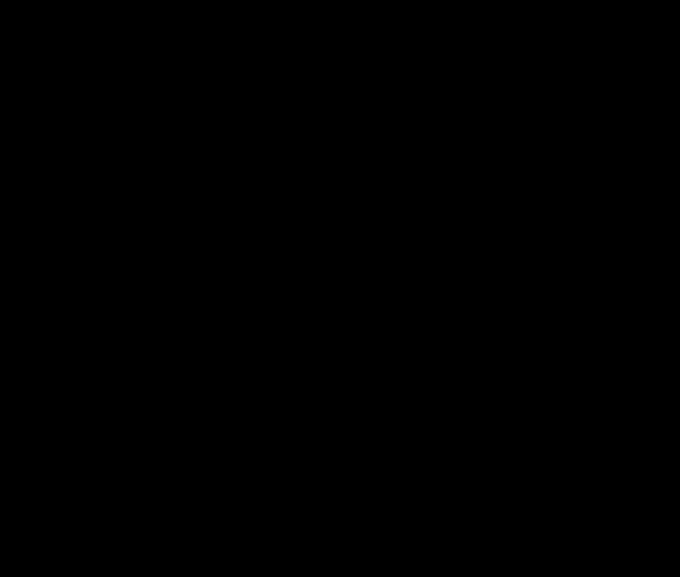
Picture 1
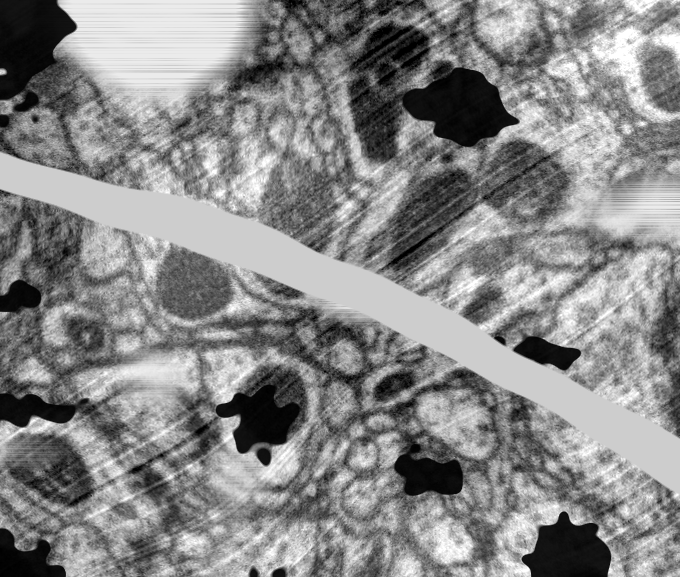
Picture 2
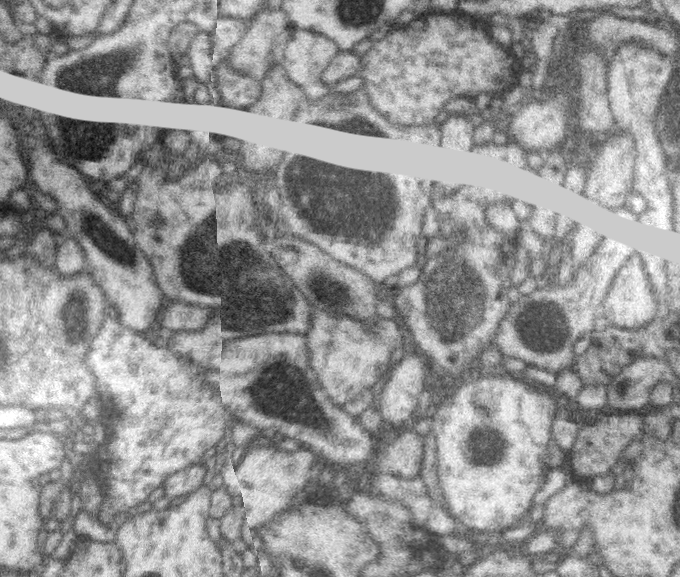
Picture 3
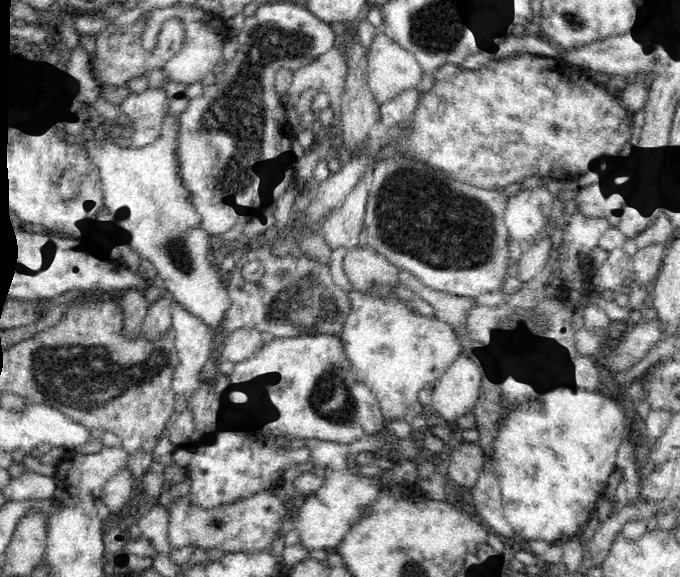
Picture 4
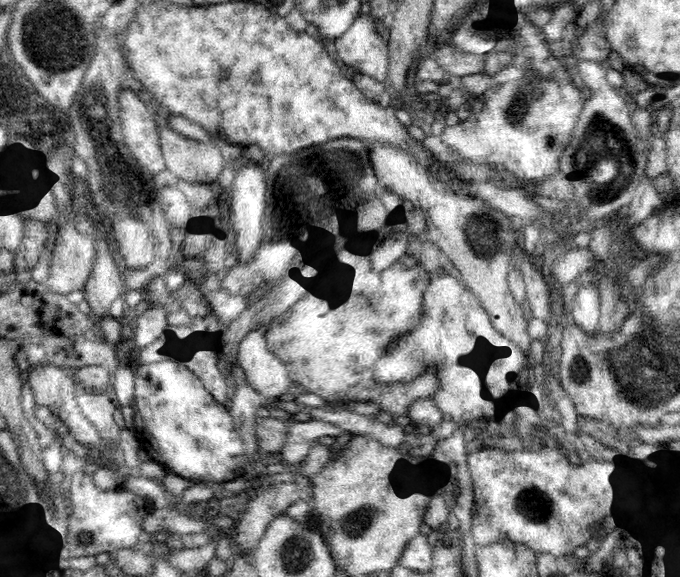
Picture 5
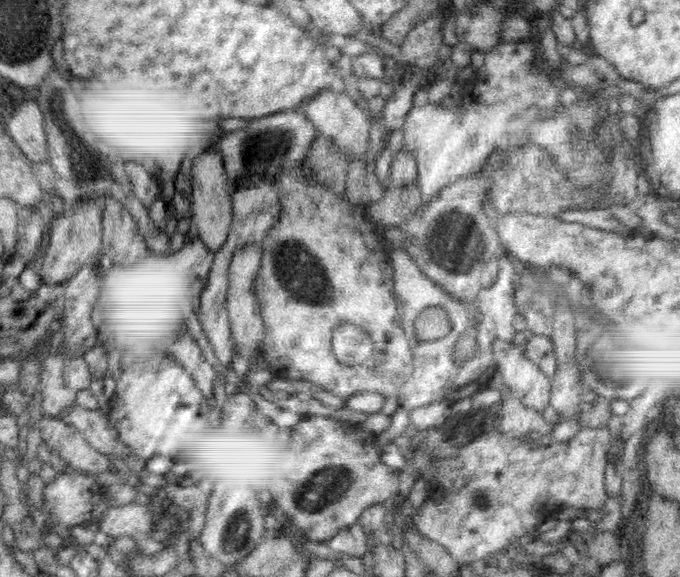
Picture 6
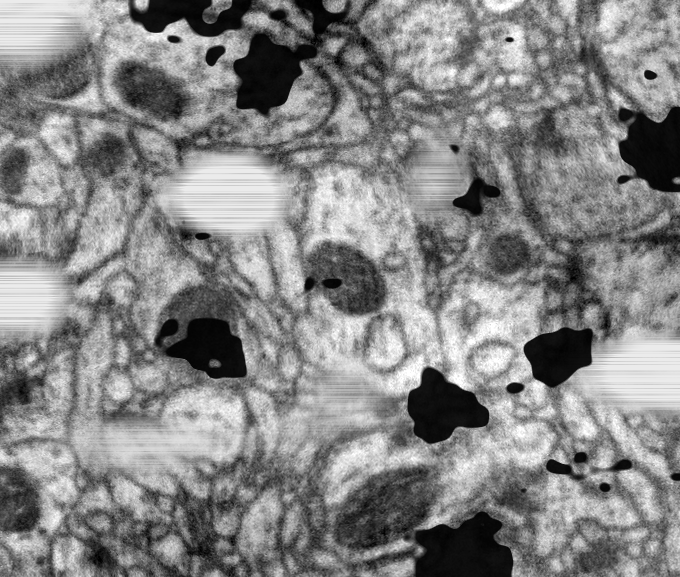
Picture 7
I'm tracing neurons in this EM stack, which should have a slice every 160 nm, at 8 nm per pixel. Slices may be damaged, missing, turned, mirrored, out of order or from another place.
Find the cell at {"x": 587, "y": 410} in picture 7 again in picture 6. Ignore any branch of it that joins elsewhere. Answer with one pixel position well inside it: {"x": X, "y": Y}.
{"x": 534, "y": 388}

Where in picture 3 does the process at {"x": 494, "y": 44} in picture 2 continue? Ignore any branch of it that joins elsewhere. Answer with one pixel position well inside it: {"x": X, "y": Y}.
{"x": 238, "y": 92}

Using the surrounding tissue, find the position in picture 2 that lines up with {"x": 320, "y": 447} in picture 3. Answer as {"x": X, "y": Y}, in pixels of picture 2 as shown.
{"x": 415, "y": 391}

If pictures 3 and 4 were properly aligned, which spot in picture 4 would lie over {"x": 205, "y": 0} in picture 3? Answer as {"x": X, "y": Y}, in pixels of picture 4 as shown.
{"x": 308, "y": 42}

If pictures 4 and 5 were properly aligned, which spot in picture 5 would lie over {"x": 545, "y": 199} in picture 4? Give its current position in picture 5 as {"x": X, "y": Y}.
{"x": 233, "y": 151}

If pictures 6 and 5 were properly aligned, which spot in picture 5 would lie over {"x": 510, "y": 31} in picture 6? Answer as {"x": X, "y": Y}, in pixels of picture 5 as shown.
{"x": 517, "y": 56}

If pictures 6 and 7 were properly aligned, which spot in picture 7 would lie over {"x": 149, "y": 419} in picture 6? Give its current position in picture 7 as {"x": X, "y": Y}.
{"x": 196, "y": 430}

